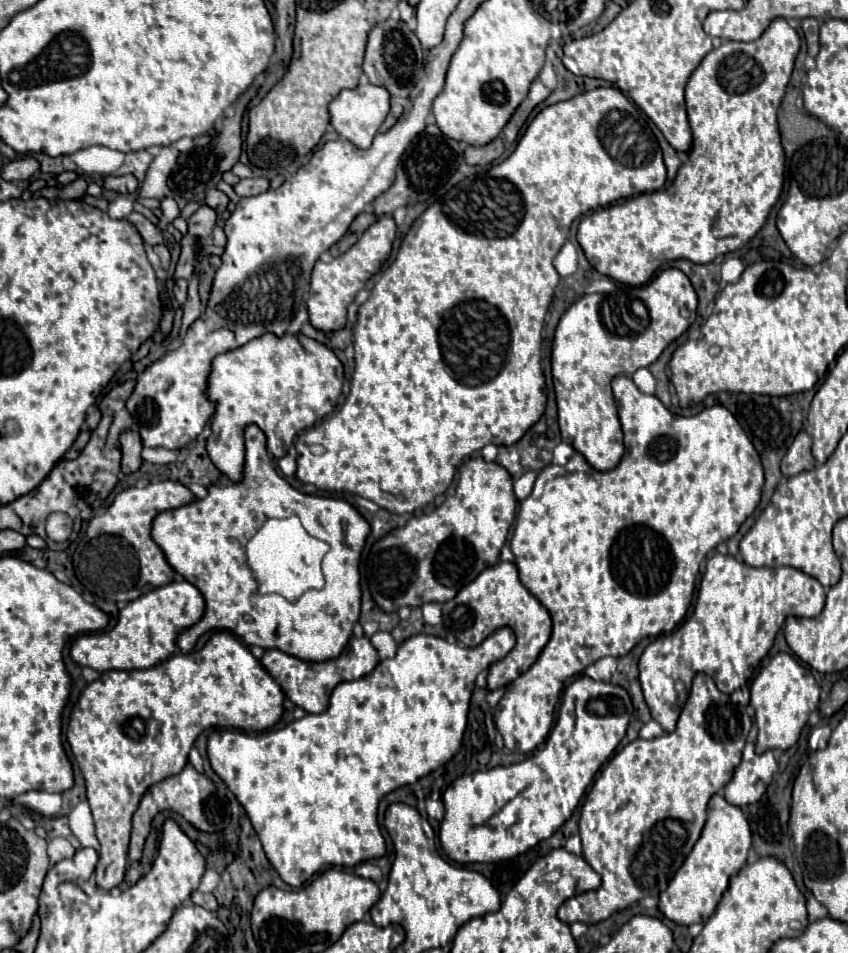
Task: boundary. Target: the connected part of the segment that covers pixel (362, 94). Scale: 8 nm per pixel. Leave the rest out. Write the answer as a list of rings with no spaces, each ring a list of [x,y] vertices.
[[[362,82],[352,90],[342,90],[328,106],[330,124],[338,132],[340,138],[352,142],[356,148],[368,148],[372,138],[376,136],[380,124],[390,112],[390,94],[384,86],[374,86],[370,82]]]

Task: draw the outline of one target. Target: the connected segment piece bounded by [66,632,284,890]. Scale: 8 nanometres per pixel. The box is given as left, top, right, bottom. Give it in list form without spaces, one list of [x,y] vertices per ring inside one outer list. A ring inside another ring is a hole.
[[[216,632],[202,646],[202,650],[188,654],[176,652],[168,660],[148,670],[108,670],[98,680],[88,684],[70,714],[66,740],[86,780],[86,798],[92,806],[96,836],[102,846],[94,872],[96,884],[104,890],[112,890],[122,882],[128,862],[132,814],[138,808],[140,798],[152,784],[182,772],[188,762],[188,752],[202,730],[210,726],[238,726],[236,730],[244,732],[260,732],[272,728],[282,716],[282,702],[284,694],[276,680],[230,632]]]

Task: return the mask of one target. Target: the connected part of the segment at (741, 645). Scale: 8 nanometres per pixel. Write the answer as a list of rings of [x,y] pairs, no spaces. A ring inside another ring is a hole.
[[[714,552],[706,562],[706,570],[704,570],[704,576],[700,582],[700,590],[698,590],[698,598],[696,598],[692,616],[682,626],[678,626],[674,632],[658,636],[658,638],[668,638],[668,640],[650,642],[638,660],[640,684],[642,684],[642,692],[644,692],[652,718],[666,732],[672,732],[676,728],[680,710],[688,698],[692,678],[698,672],[712,676],[718,690],[724,694],[730,694],[730,692],[742,688],[752,678],[760,660],[772,648],[774,636],[780,630],[780,626],[784,624],[786,616],[790,616],[790,614],[806,616],[806,618],[818,616],[824,608],[824,596],[826,594],[824,594],[822,584],[816,578],[804,574],[802,570],[796,570],[790,566],[754,568],[744,562],[738,562],[734,556],[722,556],[722,554]]]

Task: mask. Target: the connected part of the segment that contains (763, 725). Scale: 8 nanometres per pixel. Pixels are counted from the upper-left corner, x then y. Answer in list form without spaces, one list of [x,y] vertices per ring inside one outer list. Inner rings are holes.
[[[778,652],[752,680],[750,704],[756,710],[754,718],[758,726],[758,740],[756,740],[758,754],[772,748],[786,750],[798,742],[798,736],[804,724],[808,722],[810,712],[816,710],[820,702],[820,686],[816,684],[812,672],[810,672],[810,678],[806,676],[808,676],[808,668],[804,664],[800,664],[794,656],[786,652]]]

